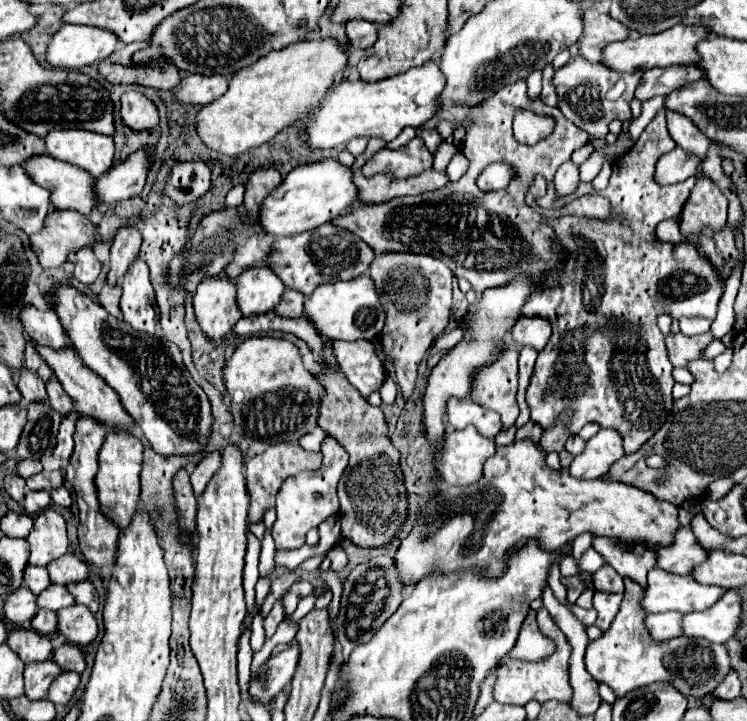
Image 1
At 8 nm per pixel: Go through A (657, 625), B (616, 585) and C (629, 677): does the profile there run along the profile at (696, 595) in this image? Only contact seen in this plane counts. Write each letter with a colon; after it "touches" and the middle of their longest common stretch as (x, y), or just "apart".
A: touches (666, 611)
B: apart
C: touches (641, 602)

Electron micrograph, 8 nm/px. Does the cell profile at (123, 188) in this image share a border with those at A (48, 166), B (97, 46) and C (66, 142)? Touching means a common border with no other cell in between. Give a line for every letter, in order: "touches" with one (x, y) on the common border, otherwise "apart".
A: touches (98, 199)
B: apart
C: touches (106, 172)

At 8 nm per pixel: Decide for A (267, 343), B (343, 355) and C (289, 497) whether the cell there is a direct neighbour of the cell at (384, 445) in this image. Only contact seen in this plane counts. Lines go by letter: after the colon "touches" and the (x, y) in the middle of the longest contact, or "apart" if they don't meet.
A: touches (322, 397)
B: touches (351, 384)
C: touches (339, 480)

